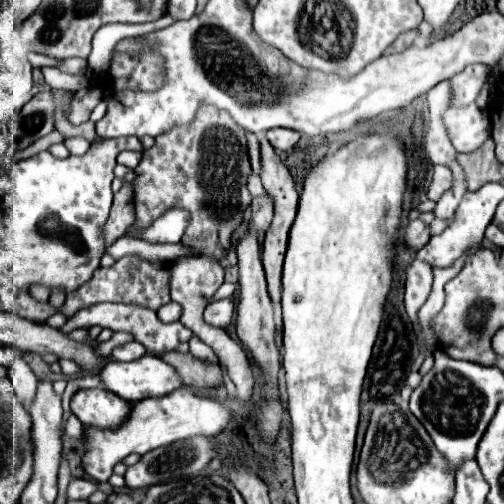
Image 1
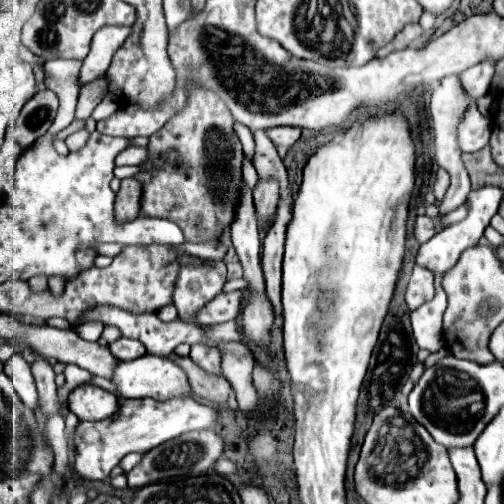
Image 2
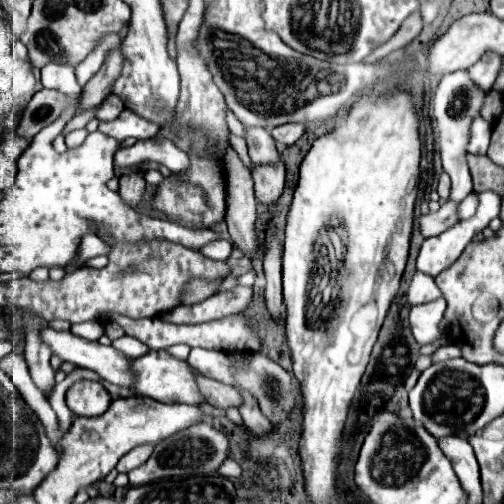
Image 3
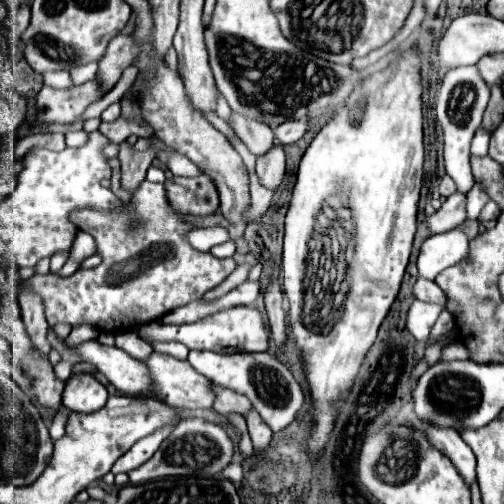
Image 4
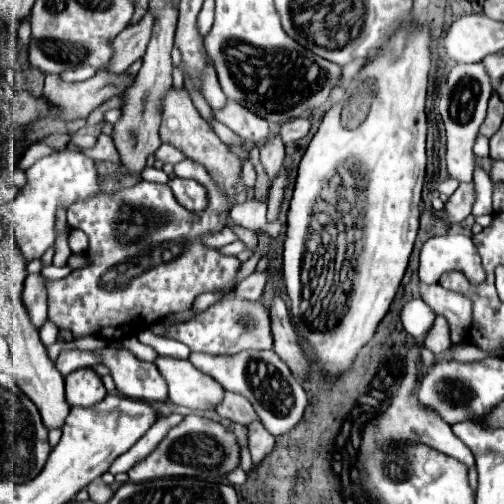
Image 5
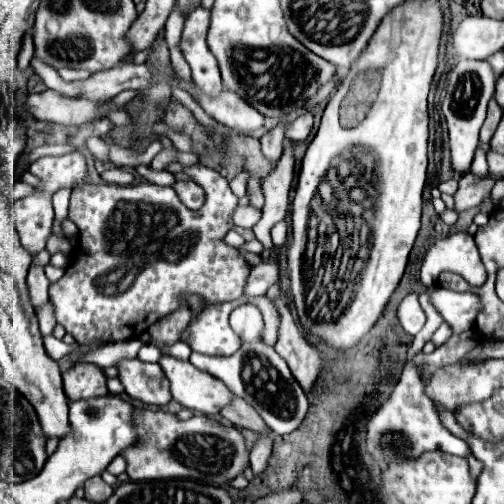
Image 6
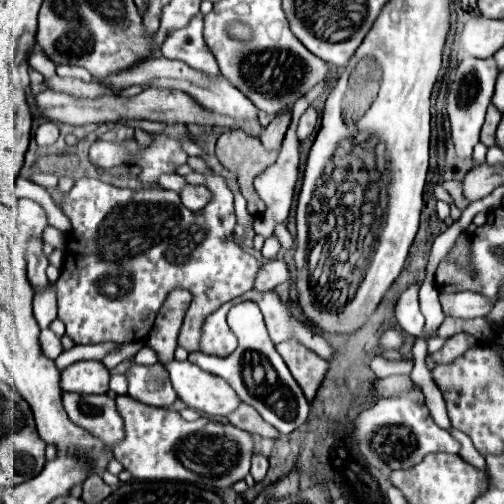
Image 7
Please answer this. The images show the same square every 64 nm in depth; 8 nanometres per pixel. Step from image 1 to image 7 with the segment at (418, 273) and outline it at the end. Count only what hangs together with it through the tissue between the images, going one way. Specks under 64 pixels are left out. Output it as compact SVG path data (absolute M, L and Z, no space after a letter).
M456 292L456 294L440 294L440 304L446 316L478 318L486 316L492 310L494 298L486 298L478 292Z

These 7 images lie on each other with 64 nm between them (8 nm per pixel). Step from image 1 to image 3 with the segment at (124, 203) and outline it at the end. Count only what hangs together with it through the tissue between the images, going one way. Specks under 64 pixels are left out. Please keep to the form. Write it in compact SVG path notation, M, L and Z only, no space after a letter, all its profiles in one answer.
M130 170L126 174L120 176L120 196L124 198L126 204L130 206L140 206L142 204L142 196L144 196L144 188L146 188L146 182L144 182L144 170Z

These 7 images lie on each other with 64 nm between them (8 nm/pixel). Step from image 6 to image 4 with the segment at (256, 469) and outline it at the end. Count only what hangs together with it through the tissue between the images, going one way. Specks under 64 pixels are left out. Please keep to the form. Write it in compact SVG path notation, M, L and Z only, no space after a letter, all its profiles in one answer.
M254 410L246 416L246 422L248 422L248 434L254 444L254 452L264 452L270 446L272 430L264 424L264 420Z

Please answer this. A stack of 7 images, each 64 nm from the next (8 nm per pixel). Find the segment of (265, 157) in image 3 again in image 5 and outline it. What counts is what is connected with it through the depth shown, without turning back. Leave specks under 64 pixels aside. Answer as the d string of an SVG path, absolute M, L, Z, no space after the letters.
M226 100L224 108L220 108L220 110L212 108L212 114L218 122L226 124L232 132L236 132L248 144L260 146L270 136L268 122L234 100Z

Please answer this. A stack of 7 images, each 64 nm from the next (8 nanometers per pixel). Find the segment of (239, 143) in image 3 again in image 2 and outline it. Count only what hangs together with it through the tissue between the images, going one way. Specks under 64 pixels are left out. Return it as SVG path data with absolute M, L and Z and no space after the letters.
M244 154L242 176L244 176L244 180L248 182L248 186L250 186L250 188L254 188L254 186L256 186L256 182L258 182L258 174L256 174L256 170L254 170L254 164L252 164L252 160L250 160L246 154Z

